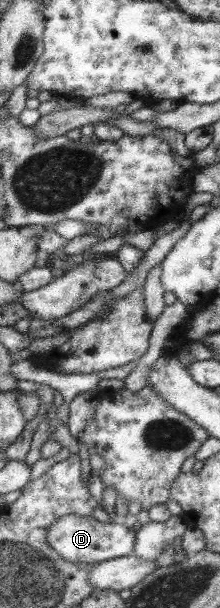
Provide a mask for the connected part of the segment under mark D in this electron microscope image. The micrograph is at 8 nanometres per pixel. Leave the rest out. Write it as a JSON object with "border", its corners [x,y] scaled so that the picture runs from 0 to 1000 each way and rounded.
{"border":[[[309,845],[282,849],[255,860],[227,863],[209,878],[209,895],[291,924],[436,928],[527,918],[600,913],[618,888],[618,873],[573,862],[536,863],[523,859],[450,860],[418,854],[386,854],[382,849]]]}

